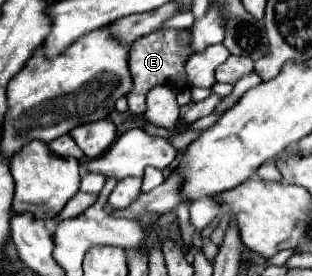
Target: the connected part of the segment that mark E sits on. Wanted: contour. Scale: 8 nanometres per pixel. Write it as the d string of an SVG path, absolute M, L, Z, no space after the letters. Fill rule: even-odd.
M156 30L152 34L146 34L144 38L136 40L130 46L128 68L130 68L130 76L132 76L132 90L128 92L126 98L128 98L128 106L130 106L132 114L144 114L146 112L146 94L148 94L150 88L154 88L158 84L176 86L174 84L176 76L186 86L184 64L186 64L188 56L192 54L192 50L188 48L188 42L190 42L188 32L180 32L180 30Z

